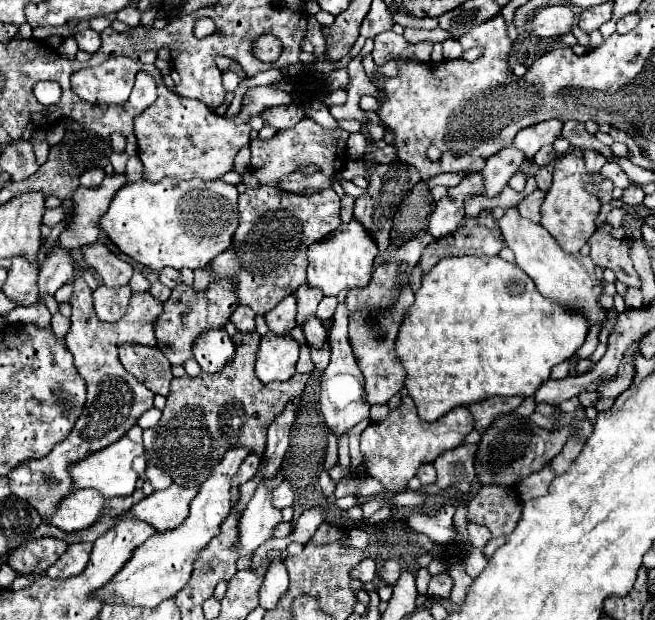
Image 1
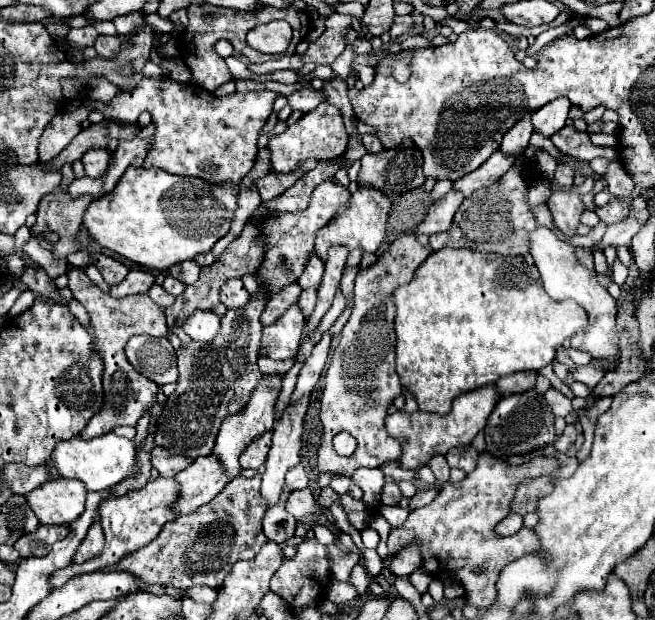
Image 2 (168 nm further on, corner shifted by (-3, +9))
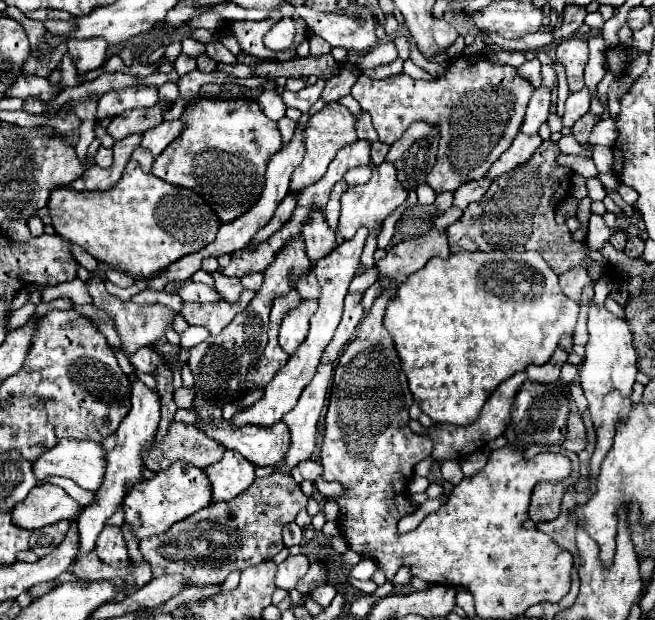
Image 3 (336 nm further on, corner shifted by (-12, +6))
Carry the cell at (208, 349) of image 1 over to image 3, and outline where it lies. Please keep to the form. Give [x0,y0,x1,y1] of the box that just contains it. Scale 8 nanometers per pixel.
[180,327,210,349]

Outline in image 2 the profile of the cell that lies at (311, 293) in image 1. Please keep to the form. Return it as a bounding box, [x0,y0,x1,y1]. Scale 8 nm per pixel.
[297,252,325,290]

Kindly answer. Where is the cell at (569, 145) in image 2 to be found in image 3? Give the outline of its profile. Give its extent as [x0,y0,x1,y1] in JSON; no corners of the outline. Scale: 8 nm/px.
[572,113,600,143]

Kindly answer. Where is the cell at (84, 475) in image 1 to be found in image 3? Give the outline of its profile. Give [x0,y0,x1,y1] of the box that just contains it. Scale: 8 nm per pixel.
[32,439,106,491]

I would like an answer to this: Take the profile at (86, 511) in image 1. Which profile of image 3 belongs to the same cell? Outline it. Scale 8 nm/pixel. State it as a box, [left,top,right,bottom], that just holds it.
[10,483,82,529]

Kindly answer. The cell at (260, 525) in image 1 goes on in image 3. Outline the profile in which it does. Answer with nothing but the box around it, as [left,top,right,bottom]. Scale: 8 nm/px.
[282,363,332,473]

